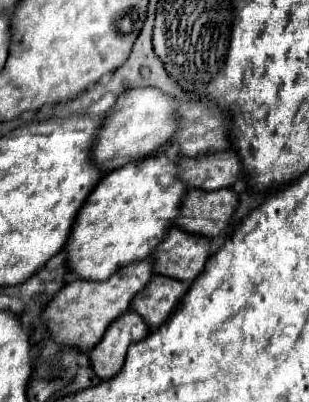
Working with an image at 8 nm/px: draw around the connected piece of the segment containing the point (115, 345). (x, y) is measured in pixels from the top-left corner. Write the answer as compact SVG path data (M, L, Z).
M126 312L118 316L118 320L112 322L98 346L90 352L90 362L92 368L96 368L96 376L100 380L114 378L124 366L130 344L142 342L148 334L148 324L144 322L144 318L138 318L136 312Z

